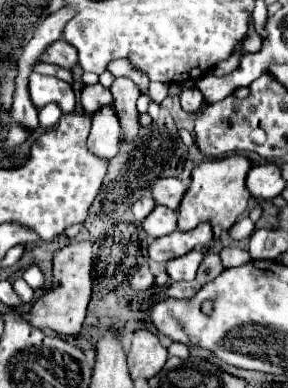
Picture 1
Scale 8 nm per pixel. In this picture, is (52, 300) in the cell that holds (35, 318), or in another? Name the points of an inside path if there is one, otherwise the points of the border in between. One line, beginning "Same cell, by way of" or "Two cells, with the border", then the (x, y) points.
Same cell, by way of (50, 316)

